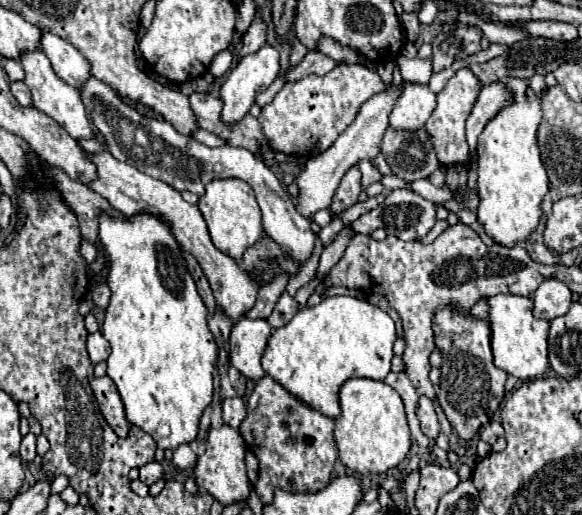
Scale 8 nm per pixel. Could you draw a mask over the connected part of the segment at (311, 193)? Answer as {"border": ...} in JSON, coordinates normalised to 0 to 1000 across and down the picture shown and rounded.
{"border":[[[663,165],[660,177],[639,184],[615,216],[612,231],[605,235],[605,243],[550,301],[533,305],[529,317],[515,328],[515,336],[509,340],[509,355],[512,355],[512,386],[509,386],[509,406],[519,421],[533,425],[543,410],[550,406],[564,406],[574,383],[574,371],[584,355],[584,344],[615,313],[622,309],[639,309],[653,297],[653,278],[656,278],[656,262],[667,247],[667,223],[674,216],[674,204],[680,200],[680,188],[687,188],[687,173],[694,173],[694,165]]]}

